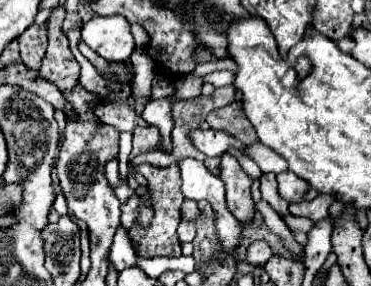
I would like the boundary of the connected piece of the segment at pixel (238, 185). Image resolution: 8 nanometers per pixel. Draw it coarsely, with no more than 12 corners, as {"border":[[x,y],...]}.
{"border":[[227,152],[221,180],[227,208],[239,222],[255,216],[253,180]]}

